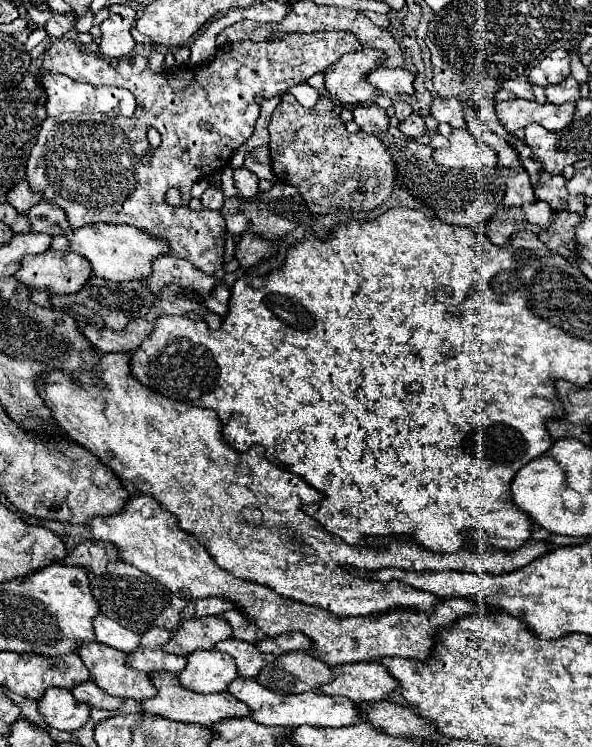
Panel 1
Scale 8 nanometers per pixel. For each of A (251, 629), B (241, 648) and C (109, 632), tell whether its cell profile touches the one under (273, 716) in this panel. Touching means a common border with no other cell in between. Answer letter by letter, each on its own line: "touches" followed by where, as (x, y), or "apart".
A: apart
B: touches (246, 677)
C: apart

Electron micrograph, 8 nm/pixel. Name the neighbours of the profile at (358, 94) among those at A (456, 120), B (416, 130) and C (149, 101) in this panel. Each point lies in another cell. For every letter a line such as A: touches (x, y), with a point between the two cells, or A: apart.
A: apart
B: apart
C: touches (341, 56)

